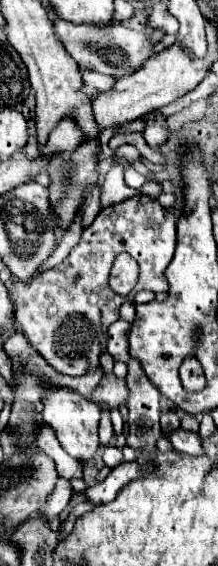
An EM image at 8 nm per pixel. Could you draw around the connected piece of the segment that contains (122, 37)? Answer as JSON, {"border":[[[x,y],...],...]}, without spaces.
{"border":[[[55,20],[55,32],[61,38],[65,50],[77,60],[79,66],[91,66],[95,72],[109,74],[115,78],[121,78],[123,74],[131,74],[131,70],[139,70],[147,58],[155,54],[155,48],[151,44],[151,30],[131,30],[123,24],[113,24],[105,28],[87,26],[87,24],[71,24],[65,20]]]}

